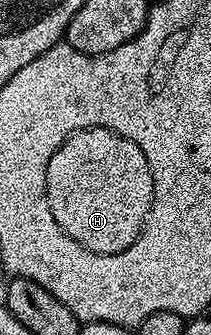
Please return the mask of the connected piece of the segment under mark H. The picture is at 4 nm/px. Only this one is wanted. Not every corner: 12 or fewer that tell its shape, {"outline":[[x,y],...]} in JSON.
{"outline":[[77,131],[45,169],[59,228],[101,255],[154,196],[139,146]]}

